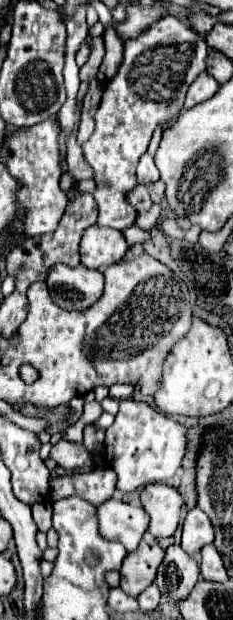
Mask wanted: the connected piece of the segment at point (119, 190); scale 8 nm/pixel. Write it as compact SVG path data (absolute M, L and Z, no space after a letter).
M175 16L161 18L135 40L125 40L123 62L121 62L117 74L109 82L105 82L101 102L93 114L95 130L89 136L89 140L83 142L85 160L91 164L93 180L97 182L95 202L99 206L99 218L97 218L99 226L109 226L115 230L125 230L125 228L133 226L137 212L125 200L125 196L129 190L133 190L137 186L137 174L135 174L137 162L147 152L155 126L171 122L183 108L189 84L205 70L205 58L207 58L205 40L195 30L191 30L187 24L177 20Z

